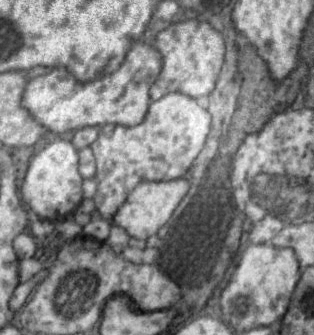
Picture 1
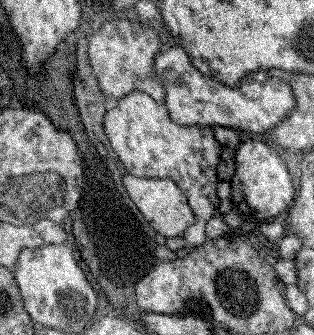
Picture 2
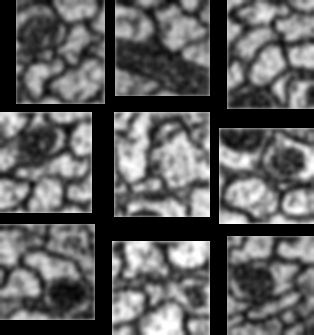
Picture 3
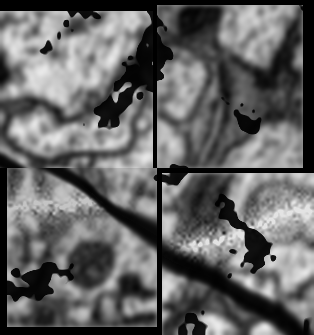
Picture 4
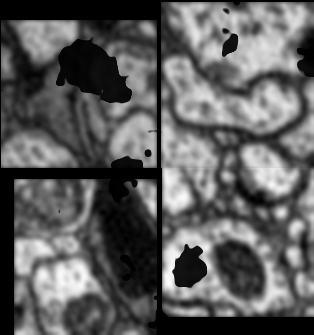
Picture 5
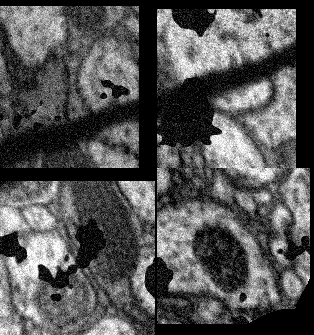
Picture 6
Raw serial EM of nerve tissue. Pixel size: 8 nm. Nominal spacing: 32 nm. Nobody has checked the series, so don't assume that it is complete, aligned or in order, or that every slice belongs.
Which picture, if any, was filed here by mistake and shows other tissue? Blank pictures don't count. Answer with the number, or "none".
3

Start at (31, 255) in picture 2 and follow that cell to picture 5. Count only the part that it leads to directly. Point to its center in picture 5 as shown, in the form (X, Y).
(72, 306)

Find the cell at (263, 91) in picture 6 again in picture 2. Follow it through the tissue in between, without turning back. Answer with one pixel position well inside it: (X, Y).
(260, 103)

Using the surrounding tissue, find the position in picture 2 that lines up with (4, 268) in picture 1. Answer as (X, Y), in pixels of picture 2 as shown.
(309, 268)

